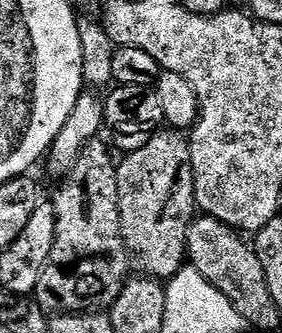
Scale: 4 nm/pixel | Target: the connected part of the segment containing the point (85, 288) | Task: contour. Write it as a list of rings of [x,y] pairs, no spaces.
[[[96,139],[86,145],[67,176],[62,178],[60,185],[63,186],[53,194],[57,215],[55,242],[49,263],[45,263],[45,271],[41,271],[41,279],[37,279],[33,294],[35,302],[49,315],[110,310],[111,304],[117,299],[117,295],[121,295],[123,285],[129,279],[129,254],[119,222],[119,170],[116,158],[111,158],[110,151],[101,142],[102,140]]]

